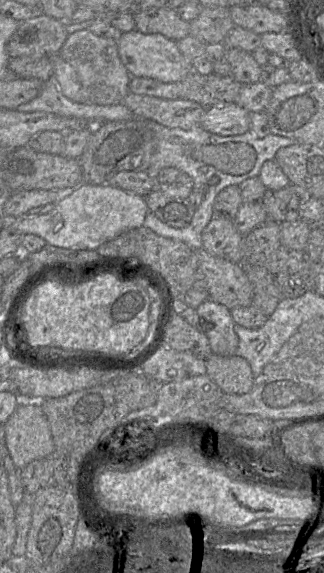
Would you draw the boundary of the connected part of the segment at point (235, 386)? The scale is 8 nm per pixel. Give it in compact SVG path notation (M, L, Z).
M211 354L206 359L206 375L223 394L248 393L254 383L251 367L243 357Z

